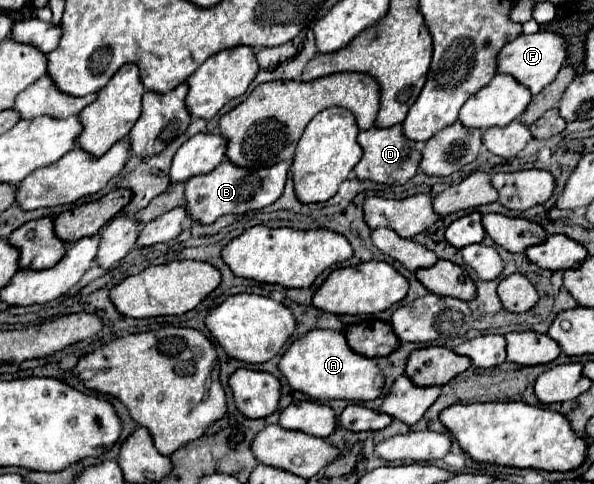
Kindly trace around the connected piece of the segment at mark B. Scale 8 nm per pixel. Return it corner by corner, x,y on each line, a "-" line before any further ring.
225,160
213,172
195,176
185,184
185,210
199,224
213,224
219,216
225,214
245,214
251,210
261,210
273,204
283,194
287,170
289,162
279,162
275,166
259,170
247,170

